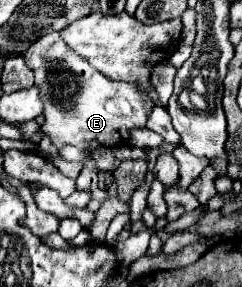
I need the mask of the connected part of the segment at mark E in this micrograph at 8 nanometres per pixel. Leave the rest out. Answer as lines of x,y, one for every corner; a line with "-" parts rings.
51,32
33,42
23,56
27,66
35,72
35,86
41,90
45,116
41,130
49,134
57,148
71,144
79,150
93,152
99,146
123,146
129,142
129,128
143,128
147,114
155,106
141,96
133,84
113,82
97,72
83,56
63,44
59,32

